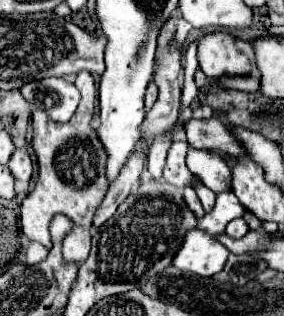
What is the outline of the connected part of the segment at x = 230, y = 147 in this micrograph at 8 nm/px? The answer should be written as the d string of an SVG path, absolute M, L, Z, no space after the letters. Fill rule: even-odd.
M189 119L183 123L187 133L187 143L195 149L213 149L213 151L225 151L227 155L245 155L245 149L241 143L231 135L227 125L217 119Z

